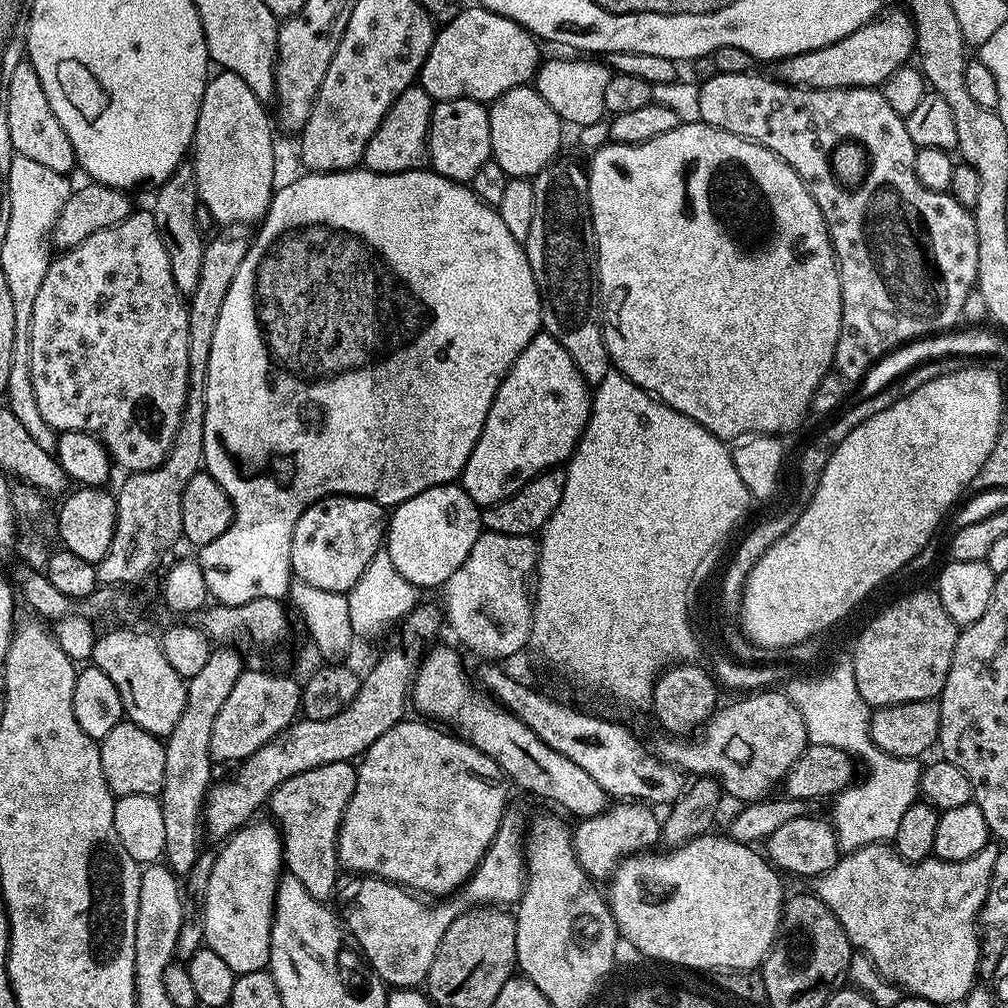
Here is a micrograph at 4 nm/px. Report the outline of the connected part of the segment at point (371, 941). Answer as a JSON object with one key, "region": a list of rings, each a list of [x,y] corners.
{"region":[[[515,806],[509,807],[498,826],[494,842],[488,847],[488,853],[459,893],[461,901],[444,898],[437,903],[440,904],[437,908],[428,909],[419,895],[378,876],[360,874],[352,878],[345,888],[343,885],[339,889],[338,900],[344,903],[344,912],[348,915],[347,931],[348,928],[352,931],[369,966],[381,976],[377,977],[396,990],[412,990],[423,985],[428,978],[430,962],[434,962],[434,954],[442,942],[442,934],[450,930],[450,924],[465,911],[466,906],[515,905],[526,883],[525,843],[526,819]]]}

